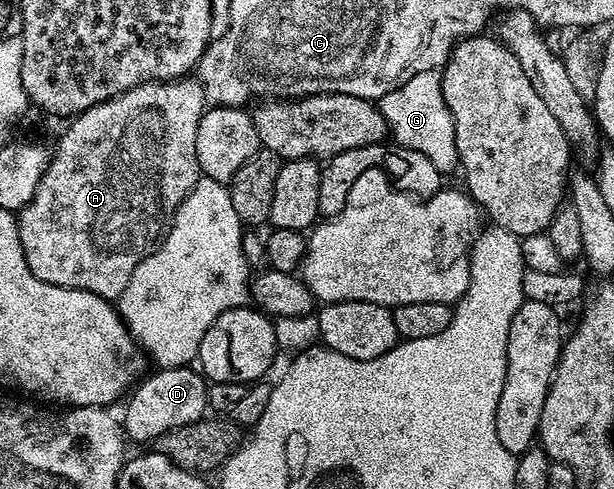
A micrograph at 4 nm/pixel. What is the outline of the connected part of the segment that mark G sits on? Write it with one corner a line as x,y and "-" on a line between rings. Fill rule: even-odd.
435,68
411,77
397,89
382,96
378,108
387,121
388,130
399,146
425,154
440,174
456,170
459,154
456,149
456,129
448,105
445,104
442,72

